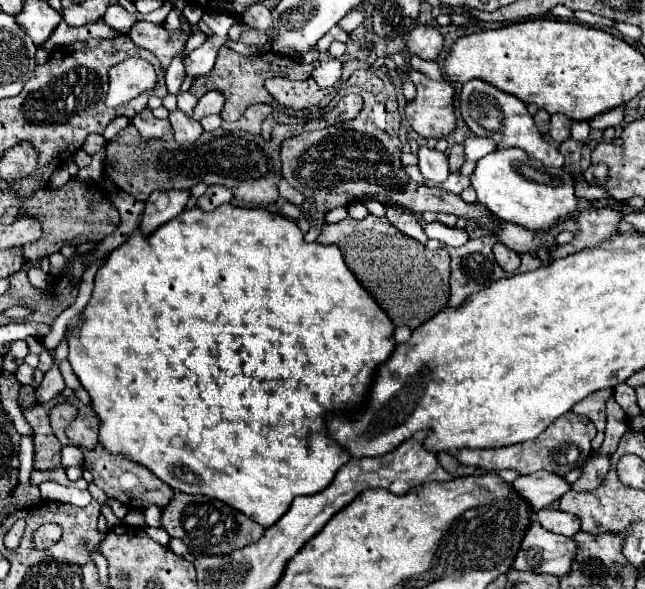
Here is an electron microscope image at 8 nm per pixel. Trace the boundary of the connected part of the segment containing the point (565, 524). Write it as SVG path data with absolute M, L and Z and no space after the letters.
M541 509L535 513L535 519L551 533L573 537L579 531L579 519L571 513L559 511L559 509L557 511L555 509Z

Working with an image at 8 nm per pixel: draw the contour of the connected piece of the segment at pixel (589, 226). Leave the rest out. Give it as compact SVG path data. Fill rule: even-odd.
M591 207L585 211L579 211L577 223L579 223L579 233L575 239L567 245L561 245L557 251L551 251L551 257L565 257L569 253L577 253L585 247L595 247L599 243L605 243L611 239L611 235L617 233L617 223L621 221L621 211L613 207Z

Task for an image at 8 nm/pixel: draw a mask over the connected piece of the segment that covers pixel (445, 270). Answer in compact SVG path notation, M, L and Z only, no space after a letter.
M367 215L361 221L347 217L339 223L323 225L317 243L337 245L341 249L351 273L389 315L395 327L407 325L415 329L447 307L451 275L449 253L445 249L429 251L419 241L397 231L383 217Z

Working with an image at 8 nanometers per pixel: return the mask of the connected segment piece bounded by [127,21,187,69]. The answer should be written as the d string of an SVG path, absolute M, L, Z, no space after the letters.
M149 21L135 23L129 29L127 35L139 47L149 49L159 59L163 69L169 67L173 57L181 55L181 51L185 49L185 43L187 43L187 39L173 39L173 35L169 35L163 29L163 25L155 25L155 23L149 23Z

